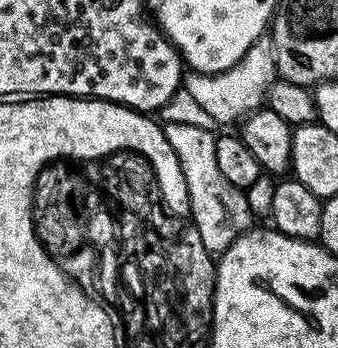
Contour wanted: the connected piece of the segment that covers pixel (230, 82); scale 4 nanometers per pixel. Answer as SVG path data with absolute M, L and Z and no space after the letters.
M271 37L259 38L230 68L226 68L217 74L185 73L182 83L183 93L192 97L192 102L208 118L216 122L236 122L255 114L265 105L268 89L272 82L277 81L276 61L272 51Z

